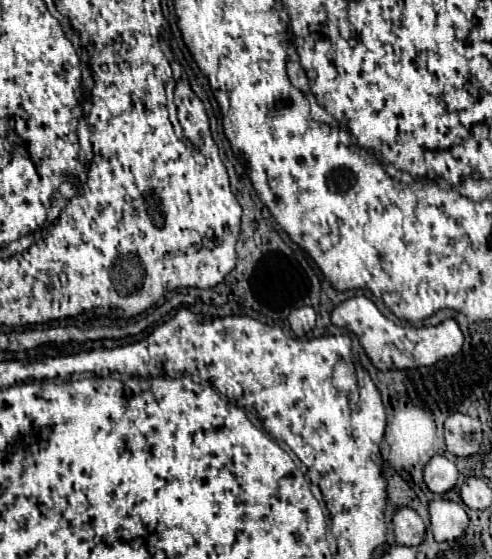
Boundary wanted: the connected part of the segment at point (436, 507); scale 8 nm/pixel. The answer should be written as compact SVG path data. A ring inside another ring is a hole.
M435 498L429 502L429 516L433 536L439 542L459 538L469 524L469 516L465 514L465 510L457 502L445 498Z

